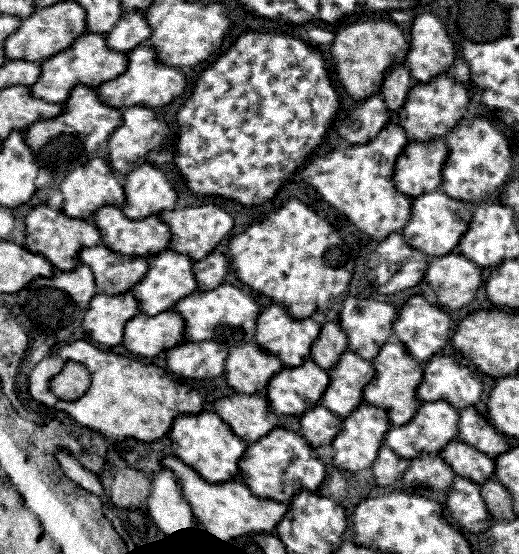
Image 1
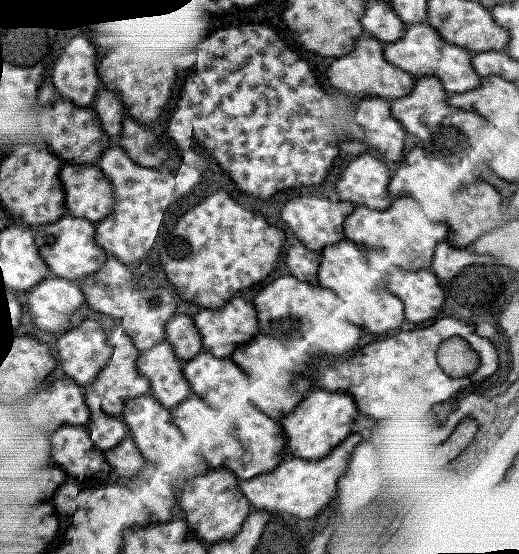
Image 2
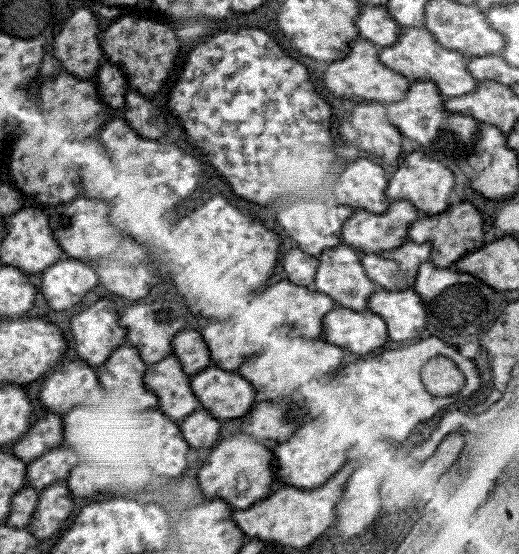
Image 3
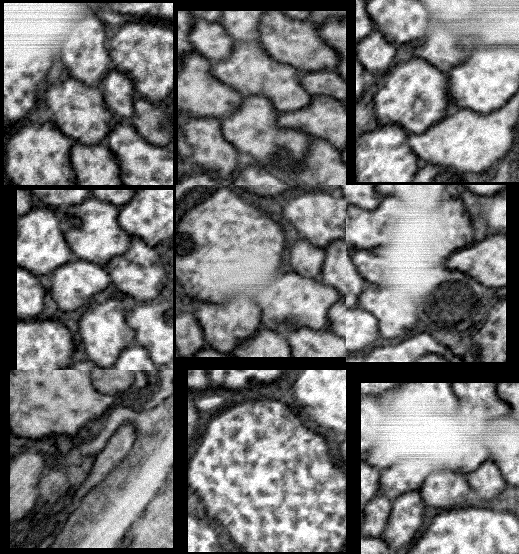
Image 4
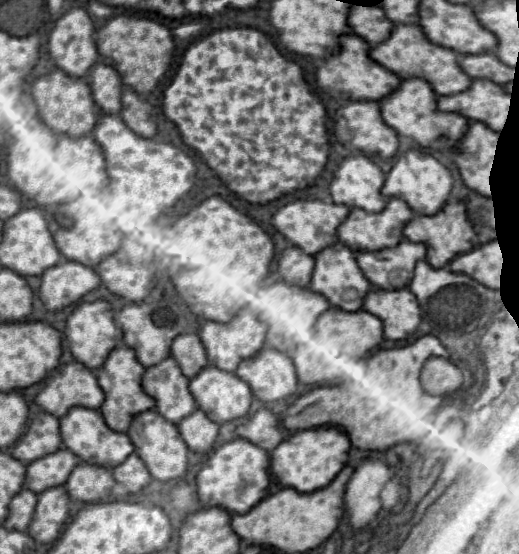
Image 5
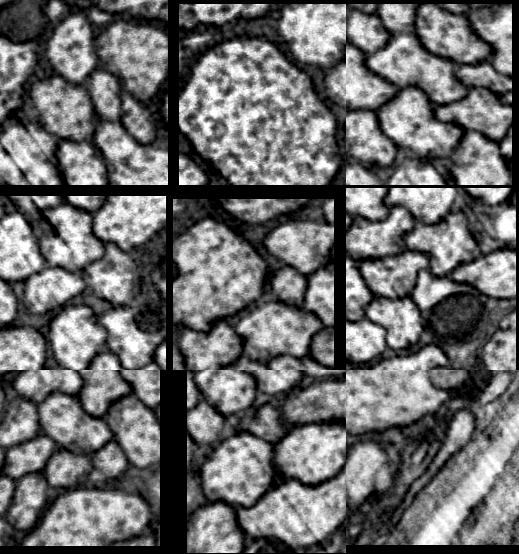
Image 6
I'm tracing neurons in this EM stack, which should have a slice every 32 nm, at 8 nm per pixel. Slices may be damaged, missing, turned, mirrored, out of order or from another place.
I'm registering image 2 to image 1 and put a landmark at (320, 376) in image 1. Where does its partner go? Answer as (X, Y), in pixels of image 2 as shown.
(194, 367)

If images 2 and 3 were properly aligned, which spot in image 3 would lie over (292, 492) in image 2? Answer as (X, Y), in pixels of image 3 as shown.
(287, 521)

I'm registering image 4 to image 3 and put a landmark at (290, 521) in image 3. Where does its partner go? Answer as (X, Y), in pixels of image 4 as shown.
(467, 143)

